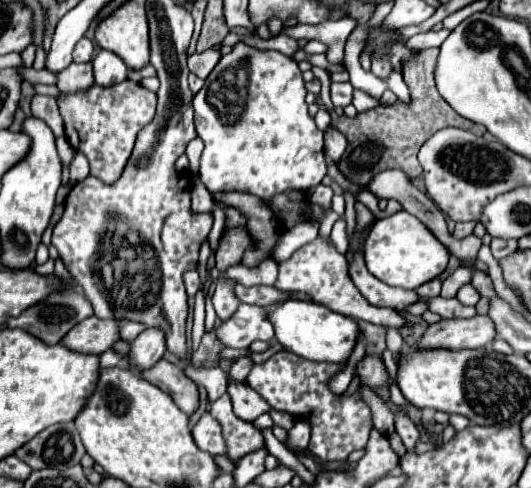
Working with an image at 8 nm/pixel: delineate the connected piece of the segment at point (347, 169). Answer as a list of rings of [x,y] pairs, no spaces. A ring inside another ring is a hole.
[[[421,50],[417,52],[409,62],[403,66],[403,80],[411,92],[411,102],[405,104],[397,100],[391,106],[377,106],[373,110],[357,114],[355,120],[343,120],[343,134],[349,140],[349,146],[345,150],[345,156],[337,164],[339,170],[345,174],[345,178],[353,184],[367,186],[373,174],[387,170],[387,168],[399,168],[409,174],[409,178],[421,176],[421,164],[417,162],[417,152],[419,148],[441,128],[455,126],[463,130],[475,130],[477,136],[485,134],[483,126],[477,126],[465,118],[461,118],[439,94],[437,88],[433,86],[433,66],[437,60],[439,50]],[[355,138],[357,138],[357,156],[355,156]]]

